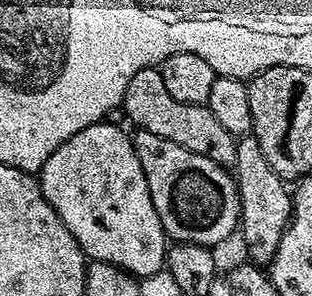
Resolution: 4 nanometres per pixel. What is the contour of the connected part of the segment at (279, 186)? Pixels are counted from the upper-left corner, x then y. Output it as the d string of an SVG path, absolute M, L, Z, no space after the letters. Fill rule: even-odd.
M243 136L236 141L237 156L233 167L235 187L239 189L239 220L241 235L247 245L247 254L252 263L269 264L281 244L285 228L291 222L293 213L293 194L288 183L265 160L265 152L253 136Z

